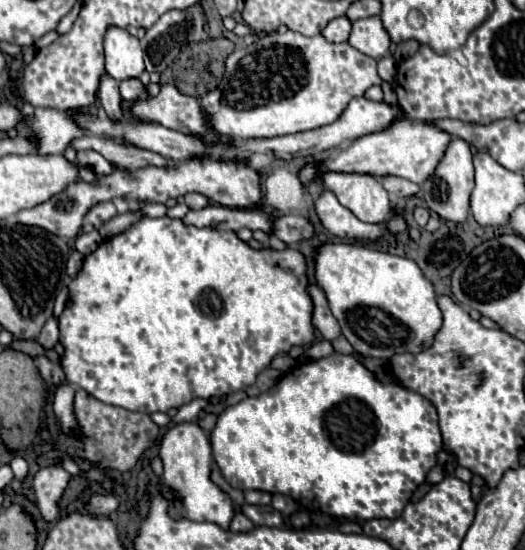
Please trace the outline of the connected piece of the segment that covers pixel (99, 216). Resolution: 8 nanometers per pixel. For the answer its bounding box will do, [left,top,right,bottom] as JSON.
[87,201,117,229]

